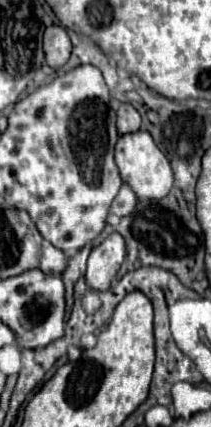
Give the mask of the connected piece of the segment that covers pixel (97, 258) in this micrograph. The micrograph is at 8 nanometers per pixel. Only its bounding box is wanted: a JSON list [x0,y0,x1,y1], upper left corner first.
[86,232,126,292]

